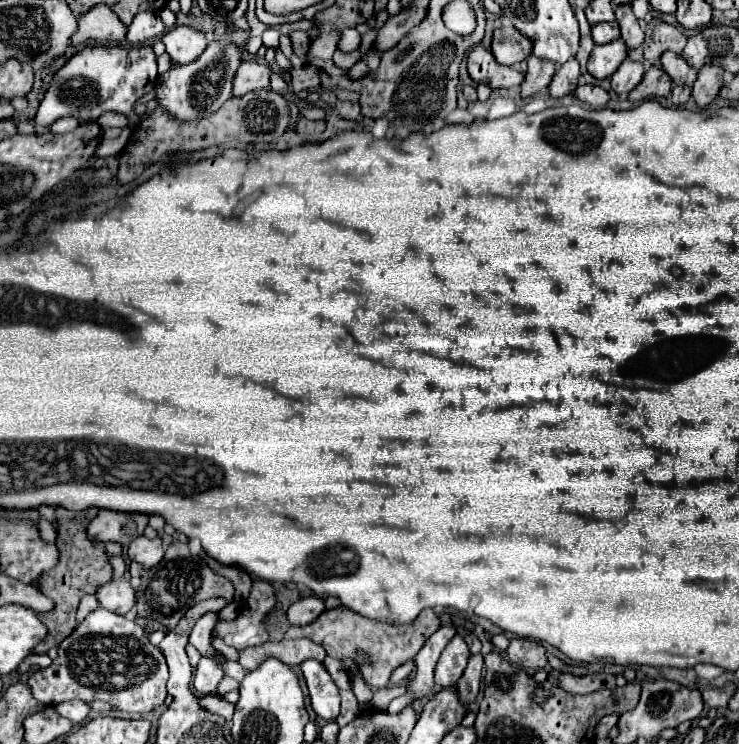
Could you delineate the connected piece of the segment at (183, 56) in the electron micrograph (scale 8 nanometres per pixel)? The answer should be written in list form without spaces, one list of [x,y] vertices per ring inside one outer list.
[[[174,26],[172,30],[164,32],[162,42],[166,44],[166,52],[176,64],[192,62],[208,46],[206,34],[190,26]]]

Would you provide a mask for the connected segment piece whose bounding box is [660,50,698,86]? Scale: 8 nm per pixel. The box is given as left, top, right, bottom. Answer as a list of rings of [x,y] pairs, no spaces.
[[[666,50],[666,54],[662,54],[660,66],[666,70],[666,74],[672,78],[674,84],[692,86],[698,76],[698,70],[694,70],[682,56],[674,54],[672,50]]]

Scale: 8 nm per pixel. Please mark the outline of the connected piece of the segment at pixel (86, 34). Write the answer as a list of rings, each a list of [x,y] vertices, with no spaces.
[[[98,4],[90,8],[88,12],[78,16],[78,30],[72,36],[74,44],[86,44],[88,40],[124,40],[126,38],[126,26],[114,16],[114,12]]]

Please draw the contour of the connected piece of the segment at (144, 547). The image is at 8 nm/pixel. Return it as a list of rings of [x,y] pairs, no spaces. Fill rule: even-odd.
[[[140,536],[128,546],[128,560],[142,564],[146,570],[156,566],[162,558],[164,558],[164,546],[160,538],[148,540],[146,536]]]

